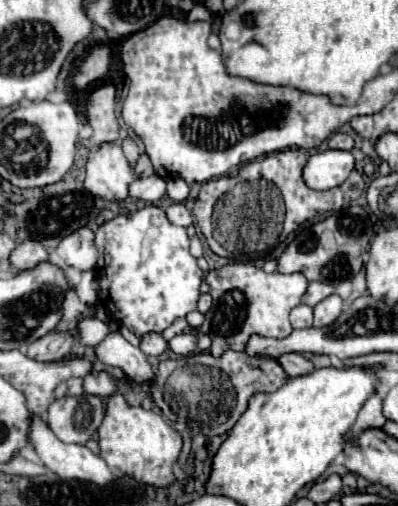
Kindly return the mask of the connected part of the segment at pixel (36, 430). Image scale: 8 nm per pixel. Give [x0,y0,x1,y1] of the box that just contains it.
[28,414,114,486]

